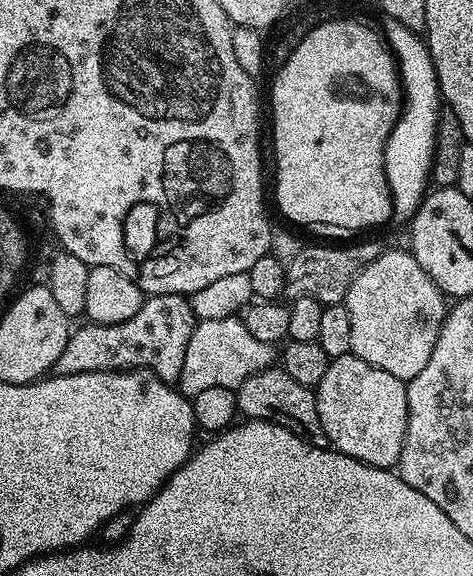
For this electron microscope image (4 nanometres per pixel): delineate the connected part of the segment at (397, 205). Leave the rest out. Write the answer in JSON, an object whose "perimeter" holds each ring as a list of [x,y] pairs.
{"perimeter":[[[385,17],[381,21],[380,31],[390,46],[390,51],[394,54],[394,59],[398,62],[398,78],[402,81],[402,94],[404,103],[402,112],[398,115],[396,126],[386,143],[384,150],[384,170],[388,178],[390,187],[390,197],[392,198],[393,219],[409,222],[413,220],[418,212],[418,207],[428,195],[428,187],[431,183],[430,167],[434,157],[434,143],[436,142],[436,130],[438,129],[438,118],[444,108],[444,101],[441,92],[438,91],[438,79],[436,78],[436,66],[432,62],[432,54],[428,50],[425,39],[419,33],[408,30],[408,26],[400,26],[396,18]]]}

